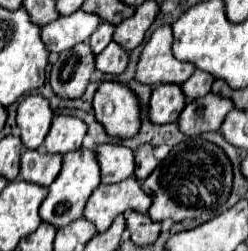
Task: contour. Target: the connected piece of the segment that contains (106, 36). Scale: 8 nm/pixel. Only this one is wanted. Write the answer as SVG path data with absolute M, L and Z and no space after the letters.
M102 22L100 24L100 28L90 36L90 46L94 48L94 52L96 54L100 54L104 48L106 48L106 44L112 40L112 34L114 34L114 24L110 24L110 22Z

